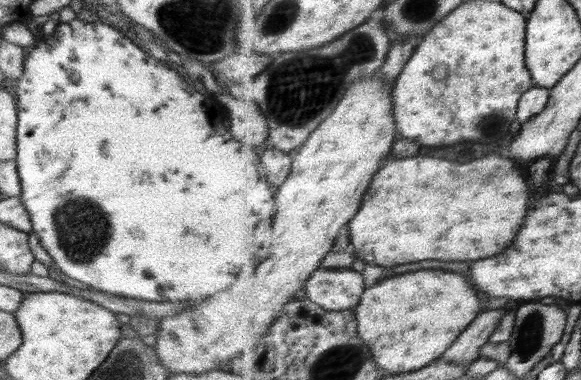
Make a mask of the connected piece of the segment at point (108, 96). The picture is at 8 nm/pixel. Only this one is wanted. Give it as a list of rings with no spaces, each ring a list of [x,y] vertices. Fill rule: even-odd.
[[[73,19],[67,23],[58,23],[58,26],[54,29],[51,35],[43,36],[38,39],[32,46],[32,52],[28,54],[28,58],[25,59],[24,70],[17,83],[17,137],[16,137],[16,164],[17,172],[22,188],[20,193],[20,202],[22,206],[26,208],[30,220],[32,220],[32,231],[38,240],[42,248],[52,257],[53,264],[61,270],[65,276],[70,278],[76,278],[78,282],[84,282],[86,286],[92,286],[96,290],[102,290],[102,292],[110,292],[110,294],[118,294],[118,296],[124,296],[124,298],[142,298],[142,300],[154,300],[154,302],[162,302],[162,300],[168,300],[168,302],[178,302],[178,300],[188,300],[188,298],[198,298],[198,296],[212,296],[224,288],[228,288],[230,284],[226,282],[234,282],[236,274],[240,270],[256,270],[266,258],[268,258],[268,246],[272,246],[272,238],[274,238],[274,232],[272,232],[272,226],[274,226],[274,216],[276,216],[276,202],[274,202],[274,186],[268,182],[269,173],[266,170],[266,166],[262,164],[262,158],[256,150],[256,146],[246,146],[246,144],[240,144],[236,142],[235,138],[230,136],[230,132],[226,129],[228,134],[228,140],[224,138],[224,130],[216,130],[214,124],[212,124],[212,116],[210,116],[210,108],[208,106],[214,106],[212,100],[208,100],[204,94],[194,89],[194,85],[188,84],[174,69],[168,68],[166,64],[160,62],[157,58],[144,50],[140,50],[135,43],[132,43],[127,37],[122,36],[122,32],[114,30],[111,25],[104,24],[102,22],[94,21],[88,22],[86,20]]]

